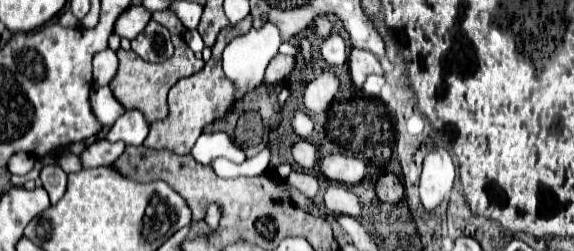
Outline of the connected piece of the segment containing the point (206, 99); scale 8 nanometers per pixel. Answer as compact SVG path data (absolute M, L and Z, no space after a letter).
M222 28L218 32L216 44L212 46L210 62L206 62L204 68L198 74L182 78L182 80L176 82L176 86L170 88L170 94L168 94L168 118L150 124L150 134L144 140L144 144L148 148L154 148L154 150L166 148L166 150L176 152L176 154L190 154L190 148L194 146L194 142L202 134L202 128L206 124L222 118L228 112L233 103L235 87L226 78L226 74L222 70L222 56L220 54L222 54L224 46L234 36L236 36L234 32L230 32L228 28Z

